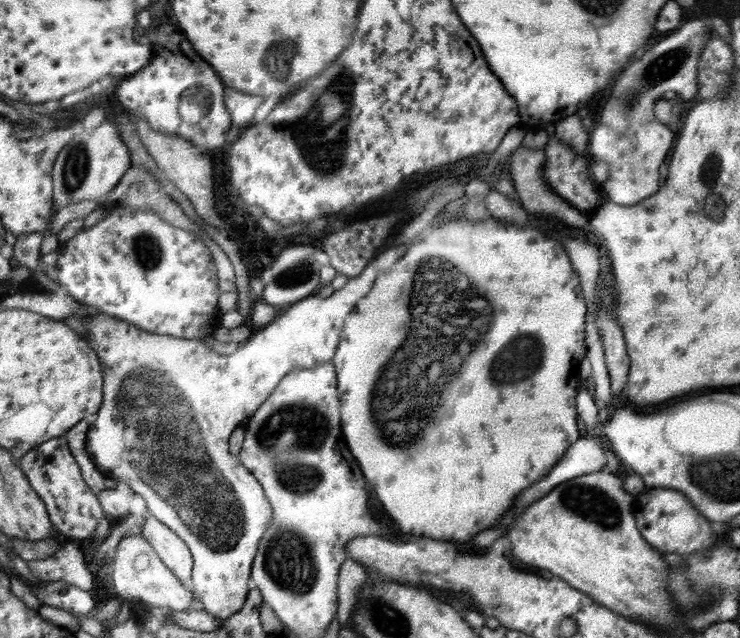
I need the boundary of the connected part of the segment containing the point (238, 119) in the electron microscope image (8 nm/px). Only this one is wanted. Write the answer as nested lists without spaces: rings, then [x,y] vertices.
[[[229,86],[224,89],[223,99],[231,117],[231,124],[241,128],[242,126],[250,127],[256,121],[252,118],[258,106],[264,102],[260,96],[248,96]]]

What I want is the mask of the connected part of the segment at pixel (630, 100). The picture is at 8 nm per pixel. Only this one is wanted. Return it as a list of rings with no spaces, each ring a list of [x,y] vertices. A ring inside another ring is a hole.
[[[696,18],[690,20],[674,30],[668,37],[656,42],[652,48],[648,48],[638,60],[630,62],[626,70],[618,76],[614,86],[610,88],[610,96],[596,120],[596,126],[592,130],[589,138],[590,152],[596,157],[597,161],[603,160],[610,165],[608,180],[601,186],[610,198],[610,201],[620,206],[629,207],[643,201],[644,198],[652,196],[660,187],[660,164],[664,162],[666,154],[670,152],[672,142],[675,141],[674,134],[658,119],[655,118],[654,107],[657,100],[662,99],[664,92],[673,90],[678,93],[679,99],[684,101],[694,100],[697,95],[697,66],[698,59],[702,54],[705,44],[709,41],[712,23],[710,18]]]

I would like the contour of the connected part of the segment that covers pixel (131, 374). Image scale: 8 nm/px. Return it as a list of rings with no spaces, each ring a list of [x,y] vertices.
[[[376,258],[376,260],[371,260],[368,263],[368,266],[364,268],[364,272],[362,272],[360,276],[350,278],[348,284],[346,284],[344,288],[335,290],[331,296],[321,298],[317,295],[310,295],[289,305],[286,312],[280,312],[272,322],[269,322],[266,326],[263,326],[260,331],[256,332],[256,334],[250,335],[242,344],[239,344],[236,352],[228,355],[221,355],[214,352],[199,340],[176,338],[164,334],[152,334],[145,330],[140,330],[137,326],[130,325],[127,322],[111,319],[109,315],[105,315],[102,312],[100,312],[99,315],[94,315],[87,322],[87,343],[95,350],[102,366],[102,372],[106,374],[106,376],[104,376],[103,388],[104,400],[102,400],[102,405],[96,413],[97,419],[93,422],[92,428],[88,429],[87,432],[86,446],[90,458],[96,465],[96,468],[98,468],[106,478],[128,483],[132,490],[134,490],[136,494],[140,494],[146,501],[149,514],[157,518],[162,524],[165,524],[174,534],[177,534],[185,542],[185,545],[191,550],[191,555],[193,556],[191,589],[196,595],[196,598],[199,598],[200,602],[202,602],[204,611],[214,614],[218,619],[232,617],[232,614],[238,614],[238,612],[242,610],[251,586],[250,578],[253,560],[255,554],[258,552],[260,539],[266,532],[272,518],[272,507],[265,495],[262,485],[256,480],[253,474],[248,472],[245,466],[242,466],[237,455],[228,452],[230,434],[232,434],[232,431],[236,427],[243,425],[243,423],[260,408],[264,400],[274,392],[274,389],[280,384],[280,381],[291,370],[308,370],[314,368],[316,365],[330,362],[330,360],[334,358],[346,317],[352,312],[352,308],[356,306],[356,302],[358,302],[360,298],[364,298],[364,296],[370,292],[370,288],[372,288],[372,284],[374,284],[376,276],[378,276],[378,274],[384,274],[384,270],[388,270],[392,264],[394,264],[394,260],[380,260],[380,258]]]

